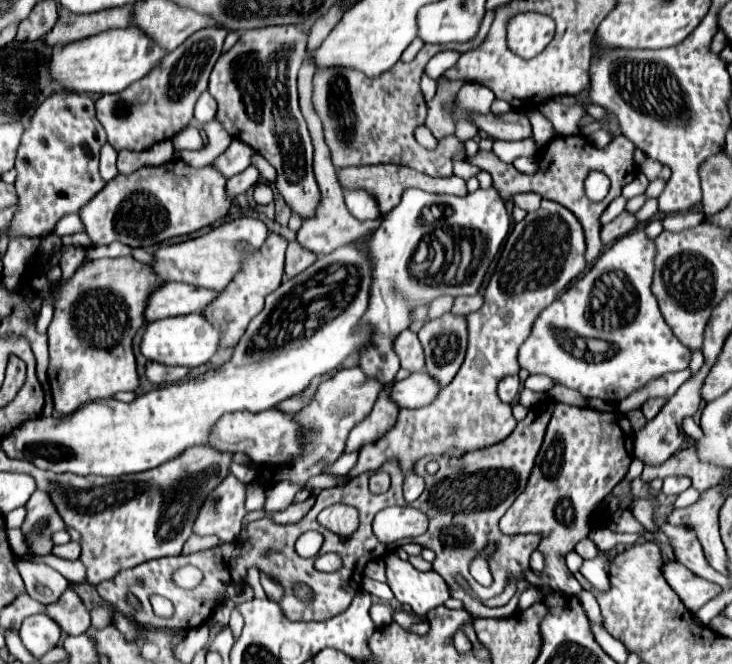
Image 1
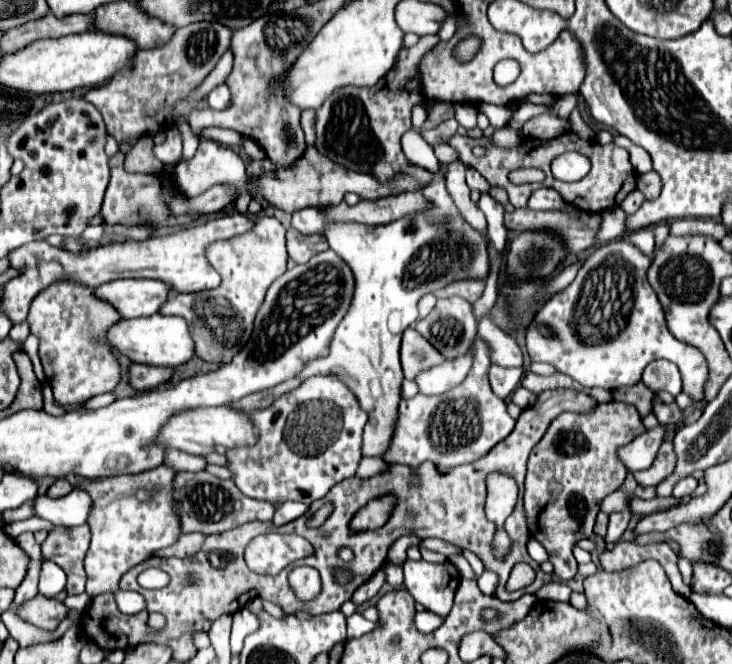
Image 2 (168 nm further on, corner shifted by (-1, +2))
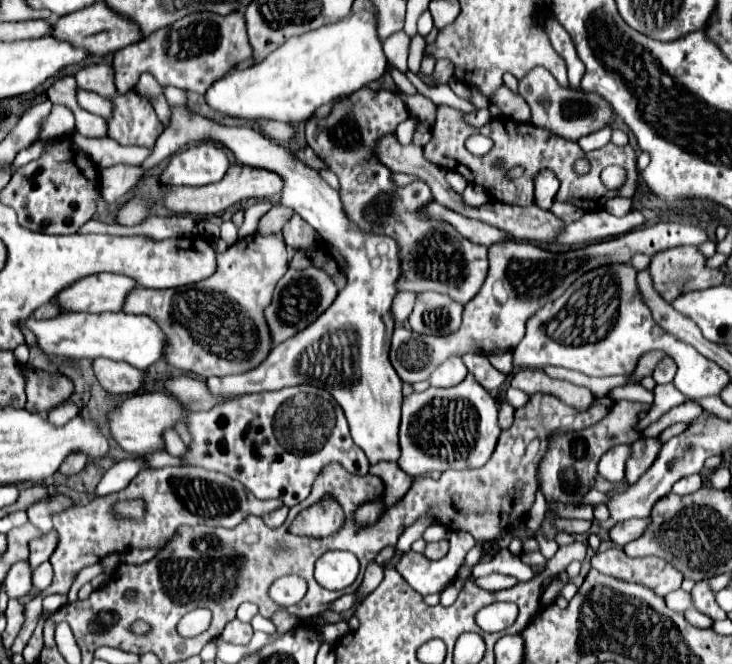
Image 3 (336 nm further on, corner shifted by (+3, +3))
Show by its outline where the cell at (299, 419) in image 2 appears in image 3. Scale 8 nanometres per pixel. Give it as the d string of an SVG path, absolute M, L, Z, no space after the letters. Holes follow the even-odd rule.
M315 385L239 395L207 411L189 413L185 425L191 435L191 445L181 455L185 465L225 473L241 481L257 499L281 499L287 507L311 493L317 473L329 461L339 461L353 475L365 475L371 467L349 437L343 409Z

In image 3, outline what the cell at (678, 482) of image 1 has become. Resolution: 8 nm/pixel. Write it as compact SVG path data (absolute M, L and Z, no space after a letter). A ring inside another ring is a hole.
M687 475L687 477L679 479L673 485L673 493L677 493L677 495L689 495L689 493L695 493L699 487L703 487L701 475Z

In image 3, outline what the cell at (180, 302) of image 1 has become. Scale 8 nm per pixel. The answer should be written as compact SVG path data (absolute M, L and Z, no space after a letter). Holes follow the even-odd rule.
M93 273L93 277L83 277L67 289L61 289L51 301L57 303L63 311L121 311L125 295L133 287L137 287L137 283L125 275Z

